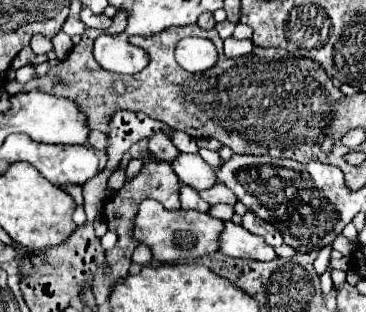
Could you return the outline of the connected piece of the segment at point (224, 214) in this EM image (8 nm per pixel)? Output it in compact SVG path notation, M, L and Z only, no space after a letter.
M216 204L211 206L209 210L209 215L217 219L225 221L230 221L233 214L235 213L233 206L229 204Z

